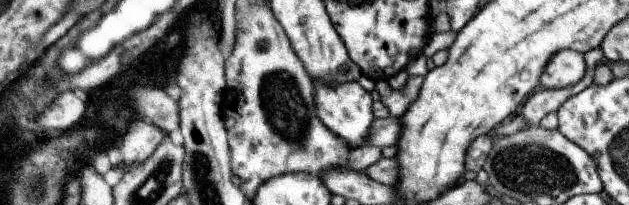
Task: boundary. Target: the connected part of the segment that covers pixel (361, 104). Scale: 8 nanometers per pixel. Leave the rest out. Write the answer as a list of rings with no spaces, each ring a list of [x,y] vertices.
[[[319,79],[313,80],[315,102],[318,106],[319,118],[322,119],[323,124],[355,148],[365,144],[368,130],[375,120],[374,101],[371,100],[371,94],[357,81],[339,84],[326,83]]]

